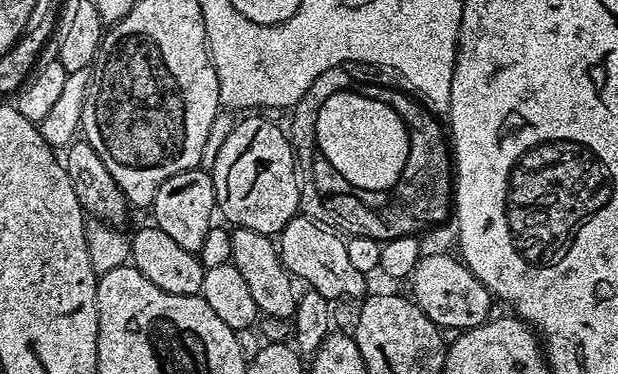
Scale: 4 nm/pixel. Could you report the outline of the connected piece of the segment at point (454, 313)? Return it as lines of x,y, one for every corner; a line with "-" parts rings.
426,252
413,269
411,297
442,330
464,331
490,320
491,294
487,287
483,287
483,283
479,283
479,279
475,279
464,261
453,257
448,257
445,253

